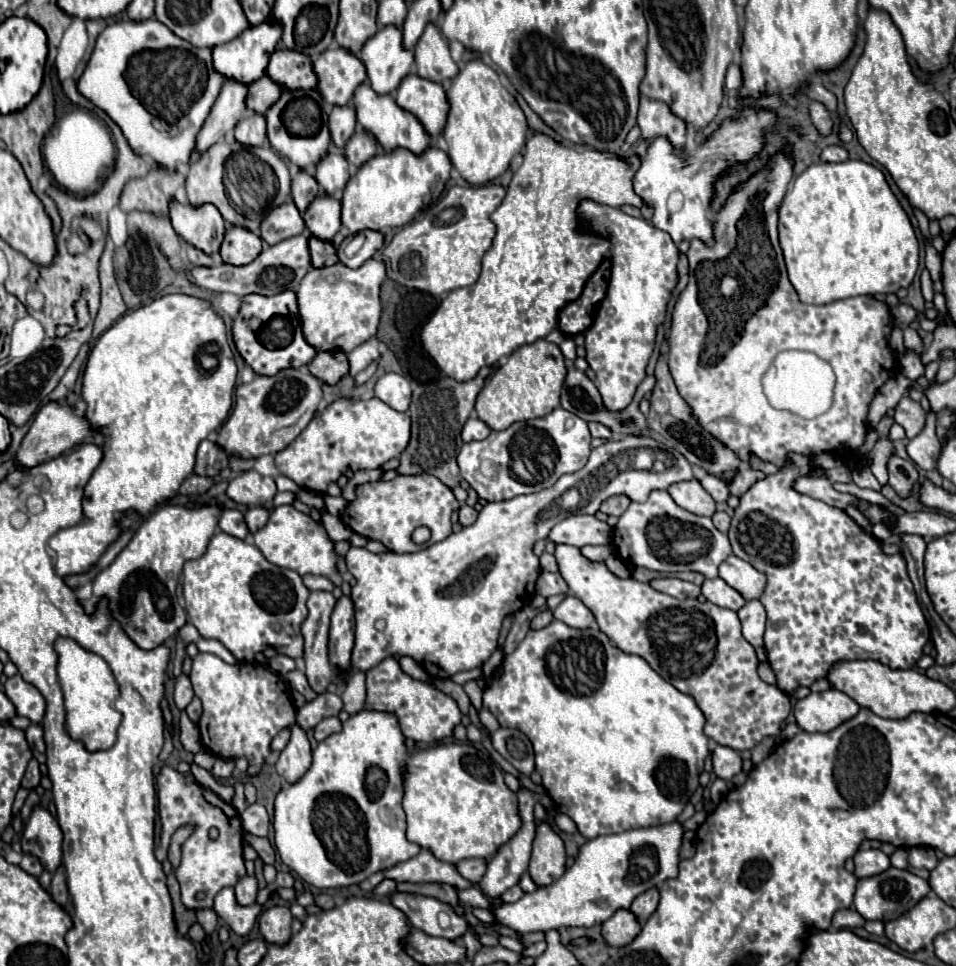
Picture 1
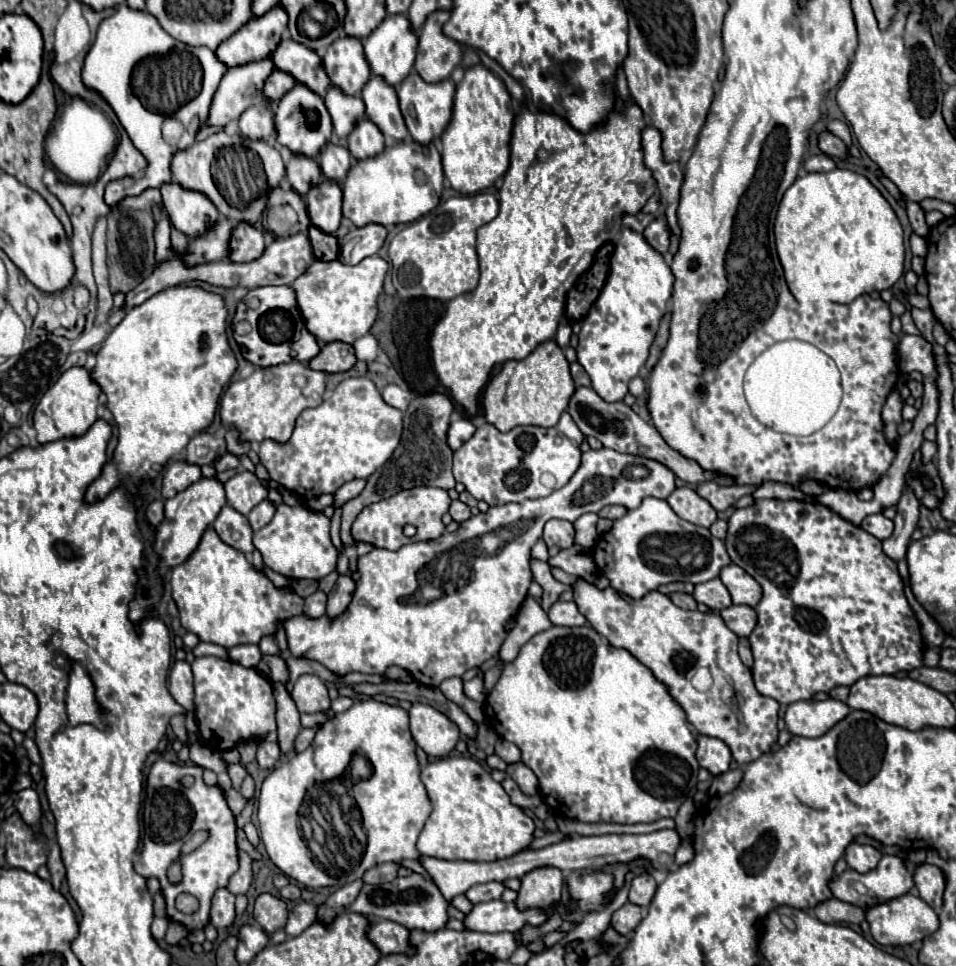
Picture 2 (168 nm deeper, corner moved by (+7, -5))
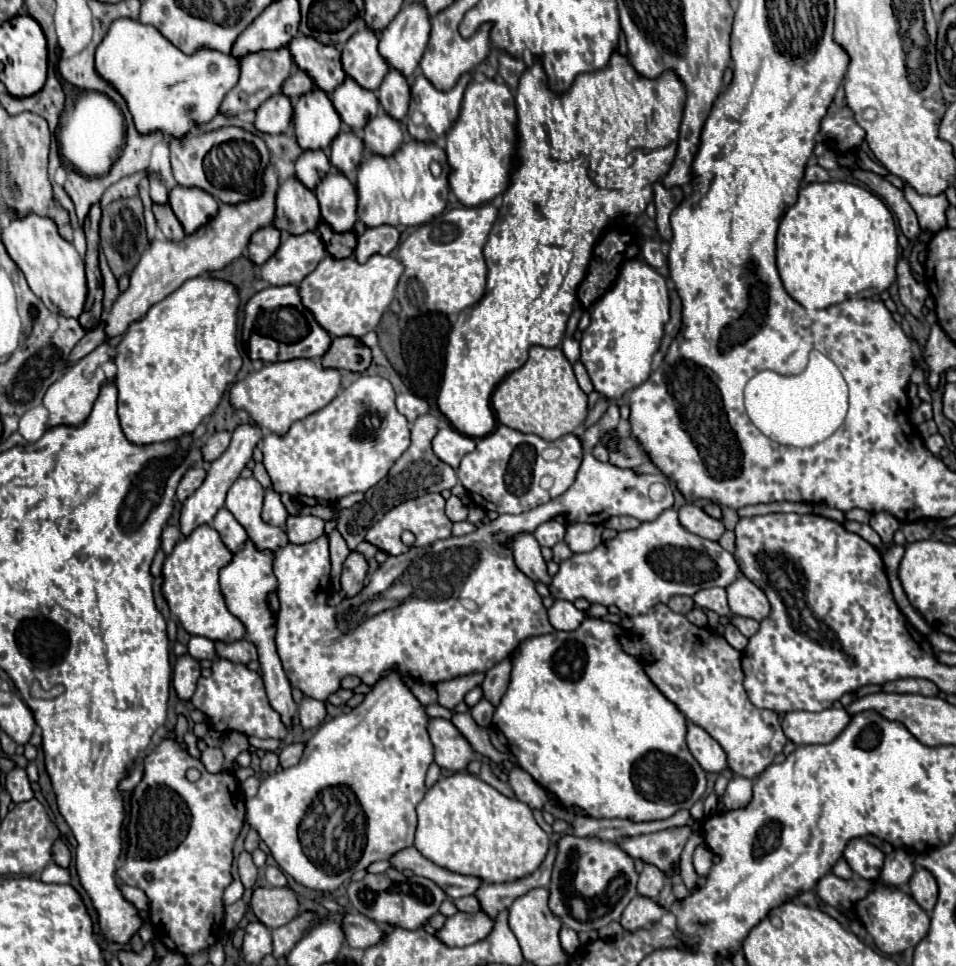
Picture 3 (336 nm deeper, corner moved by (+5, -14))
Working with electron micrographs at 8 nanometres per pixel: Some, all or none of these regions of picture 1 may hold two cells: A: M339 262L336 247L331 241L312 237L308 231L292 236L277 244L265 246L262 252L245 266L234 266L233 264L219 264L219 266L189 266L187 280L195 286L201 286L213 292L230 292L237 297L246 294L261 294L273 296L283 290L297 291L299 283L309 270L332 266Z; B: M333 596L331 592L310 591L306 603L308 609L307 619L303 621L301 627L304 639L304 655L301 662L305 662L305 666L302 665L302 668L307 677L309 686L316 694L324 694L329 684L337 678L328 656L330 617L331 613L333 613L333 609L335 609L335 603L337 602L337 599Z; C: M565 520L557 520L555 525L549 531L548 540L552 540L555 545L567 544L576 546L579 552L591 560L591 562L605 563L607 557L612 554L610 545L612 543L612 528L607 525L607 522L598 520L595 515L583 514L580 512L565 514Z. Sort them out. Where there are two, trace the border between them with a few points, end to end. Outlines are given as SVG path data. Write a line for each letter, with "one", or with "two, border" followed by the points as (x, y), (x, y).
A: two, border (310, 235), (307, 243), (310, 262), (313, 267)
B: one
C: two, border (609, 545), (585, 544), (580, 549)

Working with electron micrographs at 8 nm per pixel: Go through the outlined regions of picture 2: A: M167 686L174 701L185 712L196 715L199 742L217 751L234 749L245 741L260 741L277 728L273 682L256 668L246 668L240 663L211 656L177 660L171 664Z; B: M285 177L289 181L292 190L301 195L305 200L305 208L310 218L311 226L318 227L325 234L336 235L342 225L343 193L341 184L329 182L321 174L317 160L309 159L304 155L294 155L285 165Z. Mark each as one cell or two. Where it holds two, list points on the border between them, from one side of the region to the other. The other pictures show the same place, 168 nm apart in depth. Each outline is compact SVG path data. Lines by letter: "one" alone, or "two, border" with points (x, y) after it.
A: two, border (190, 661), (192, 687), (193, 712)
B: two, border (324, 178), (313, 187), (304, 198)

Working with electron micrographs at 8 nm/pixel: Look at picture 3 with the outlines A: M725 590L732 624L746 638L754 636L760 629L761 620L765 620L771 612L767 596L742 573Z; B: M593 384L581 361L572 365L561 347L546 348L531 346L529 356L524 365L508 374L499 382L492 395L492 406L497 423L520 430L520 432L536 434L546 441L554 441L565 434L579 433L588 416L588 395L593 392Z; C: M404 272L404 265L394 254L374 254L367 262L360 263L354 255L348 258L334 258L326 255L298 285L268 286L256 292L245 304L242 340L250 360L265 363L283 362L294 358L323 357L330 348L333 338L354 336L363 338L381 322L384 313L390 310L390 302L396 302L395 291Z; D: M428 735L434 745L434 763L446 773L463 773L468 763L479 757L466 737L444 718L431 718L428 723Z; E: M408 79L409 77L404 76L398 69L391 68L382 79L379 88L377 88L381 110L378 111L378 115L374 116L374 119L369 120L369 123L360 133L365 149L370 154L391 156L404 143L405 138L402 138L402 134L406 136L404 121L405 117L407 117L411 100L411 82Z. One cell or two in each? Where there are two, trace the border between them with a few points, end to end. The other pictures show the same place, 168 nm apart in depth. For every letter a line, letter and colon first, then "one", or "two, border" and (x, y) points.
A: two, border (731, 615), (751, 617), (760, 622)
B: two, border (573, 365), (572, 369), (575, 379), (579, 387), (587, 395)
C: two, border (298, 285), (301, 301), (332, 338)
D: one
E: two, border (381, 109), (392, 115), (403, 122)

